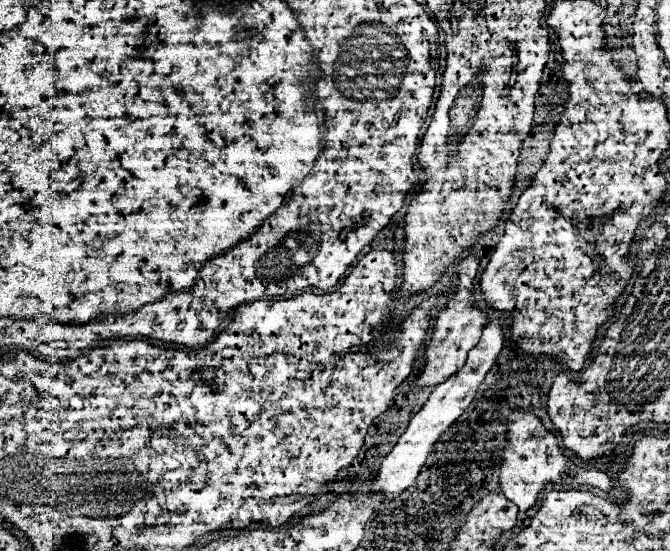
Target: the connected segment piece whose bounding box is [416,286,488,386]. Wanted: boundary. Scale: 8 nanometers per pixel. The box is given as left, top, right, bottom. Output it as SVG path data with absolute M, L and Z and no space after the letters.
M458 286L454 296L448 300L448 304L438 312L434 334L426 346L426 366L422 374L418 376L416 384L418 386L440 384L446 378L450 378L454 372L458 372L458 368L462 368L466 362L468 350L474 348L474 344L480 340L480 334L486 322L488 322L488 316L484 312L478 312L478 308L474 306L474 294Z

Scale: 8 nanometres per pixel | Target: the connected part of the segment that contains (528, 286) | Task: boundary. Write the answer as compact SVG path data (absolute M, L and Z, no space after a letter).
M534 176L532 186L520 196L516 208L510 212L504 234L498 242L498 246L490 254L490 262L480 278L482 298L496 310L508 310L512 314L512 340L528 354L546 354L552 358L558 358L570 366L570 370L580 370L584 360L588 358L590 344L596 336L596 330L602 322L606 322L614 314L614 300L622 294L624 286L628 284L634 264L628 260L630 254L630 242L634 241L636 226L640 220L636 220L638 206L614 206L618 198L608 192L588 192L588 180L540 180L540 176Z

